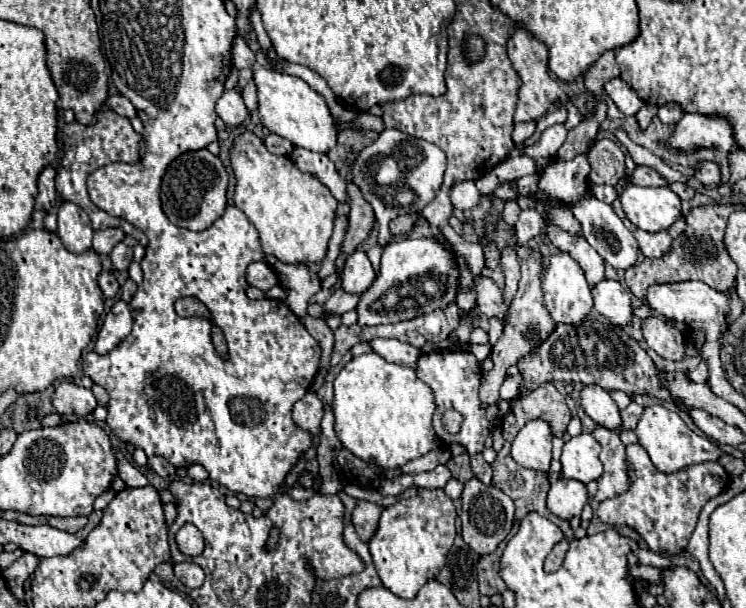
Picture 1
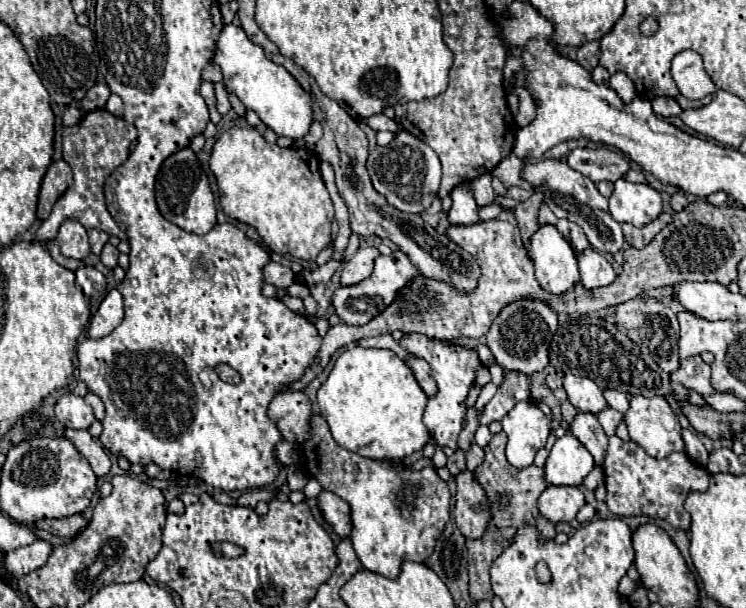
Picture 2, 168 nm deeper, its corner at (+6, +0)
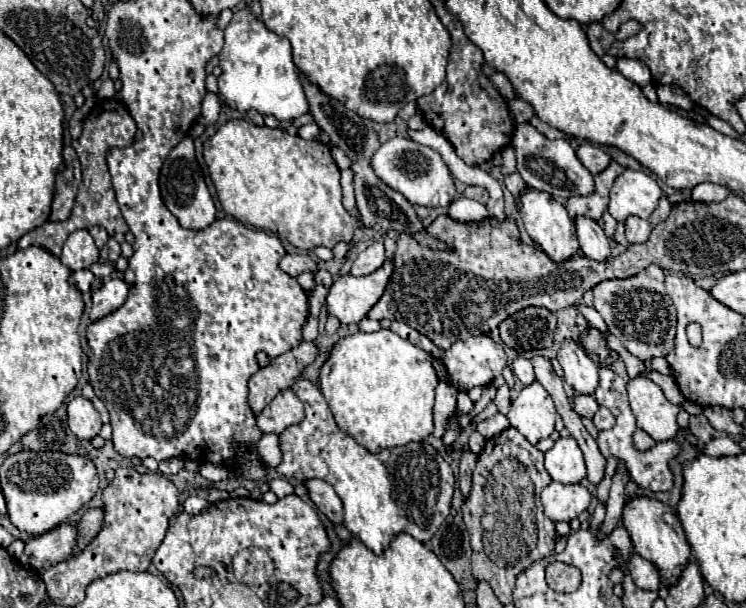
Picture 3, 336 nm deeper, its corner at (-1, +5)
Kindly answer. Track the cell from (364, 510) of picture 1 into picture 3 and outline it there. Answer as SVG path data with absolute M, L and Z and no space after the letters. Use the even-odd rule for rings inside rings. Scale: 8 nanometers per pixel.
M308 480L306 482L308 492L312 502L318 506L318 510L332 522L332 524L342 524L344 520L344 508L342 508L342 500L338 498L338 494L334 492L334 488L324 482L324 480Z

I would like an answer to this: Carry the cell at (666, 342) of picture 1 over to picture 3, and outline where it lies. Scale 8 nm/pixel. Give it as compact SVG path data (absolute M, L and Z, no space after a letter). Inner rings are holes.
M648 266L642 274L626 280L600 282L594 290L594 308L604 318L608 330L640 360L668 356L674 350L676 338L676 308L664 288L664 272L658 266Z

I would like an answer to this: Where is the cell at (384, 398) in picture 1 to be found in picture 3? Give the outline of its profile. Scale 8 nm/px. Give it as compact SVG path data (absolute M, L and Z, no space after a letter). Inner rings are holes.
M386 328L372 334L356 332L354 336L338 340L332 356L320 370L320 392L324 394L338 428L350 434L360 446L364 446L372 454L378 454L386 448L404 446L408 442L422 442L432 434L432 406L436 386L438 376L432 368L430 354Z

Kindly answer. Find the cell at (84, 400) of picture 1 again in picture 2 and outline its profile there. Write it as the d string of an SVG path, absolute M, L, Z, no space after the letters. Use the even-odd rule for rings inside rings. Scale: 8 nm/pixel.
M65 393L55 405L55 417L67 429L89 429L95 421L93 409L75 393Z

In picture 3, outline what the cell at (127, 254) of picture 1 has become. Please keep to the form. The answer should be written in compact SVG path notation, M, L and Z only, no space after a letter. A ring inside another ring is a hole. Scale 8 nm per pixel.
M110 238L106 242L106 246L100 250L100 258L108 260L108 262L116 262L120 258L120 244L114 238Z

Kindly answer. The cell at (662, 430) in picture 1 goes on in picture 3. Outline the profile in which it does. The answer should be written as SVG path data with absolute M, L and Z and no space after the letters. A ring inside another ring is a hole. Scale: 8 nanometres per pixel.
M632 378L628 382L628 396L638 428L648 432L656 442L666 442L676 438L678 434L676 416L682 408L702 410L698 404L688 400L682 404L672 404L670 400L666 400L660 386L656 386L648 378Z

